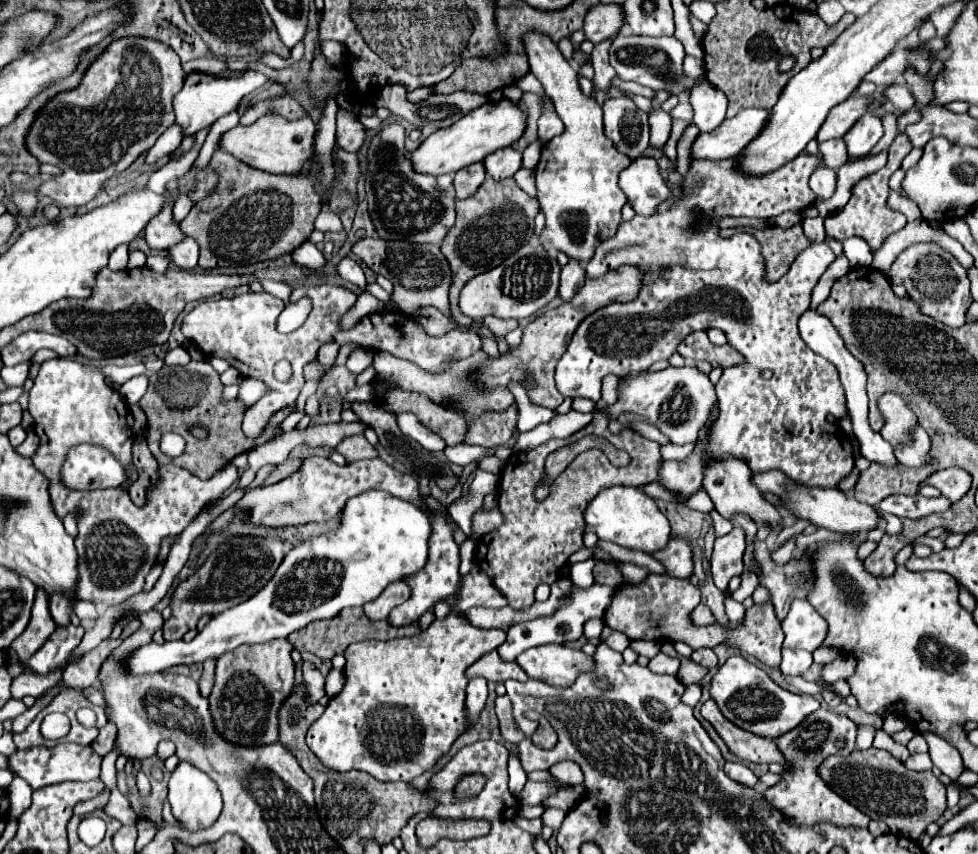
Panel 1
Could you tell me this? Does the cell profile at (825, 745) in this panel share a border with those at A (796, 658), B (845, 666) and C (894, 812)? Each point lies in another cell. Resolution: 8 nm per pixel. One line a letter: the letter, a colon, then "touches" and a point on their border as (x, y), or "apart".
A: apart
B: apart
C: touches (834, 790)

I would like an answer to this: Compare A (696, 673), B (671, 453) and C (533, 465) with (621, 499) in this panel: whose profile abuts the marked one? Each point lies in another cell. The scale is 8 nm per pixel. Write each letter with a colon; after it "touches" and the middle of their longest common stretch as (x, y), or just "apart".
A: apart
B: apart
C: touches (601, 491)

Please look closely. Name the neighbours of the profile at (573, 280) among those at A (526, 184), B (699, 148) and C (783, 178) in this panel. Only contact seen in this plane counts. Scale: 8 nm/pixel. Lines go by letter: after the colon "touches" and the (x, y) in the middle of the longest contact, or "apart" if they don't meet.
A: apart
B: apart
C: touches (585, 270)

